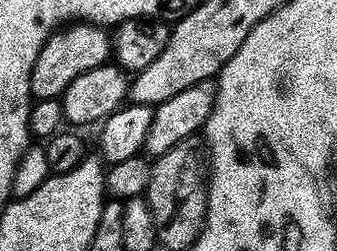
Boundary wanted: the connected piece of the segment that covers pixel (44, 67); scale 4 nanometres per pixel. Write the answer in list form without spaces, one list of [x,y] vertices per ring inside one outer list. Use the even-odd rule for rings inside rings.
[[[85,21],[75,22],[53,32],[43,43],[30,70],[30,93],[38,101],[54,101],[80,73],[103,66],[111,58],[112,43],[101,26]],[[67,30],[67,31],[66,31]],[[107,58],[107,59],[106,59]]]

